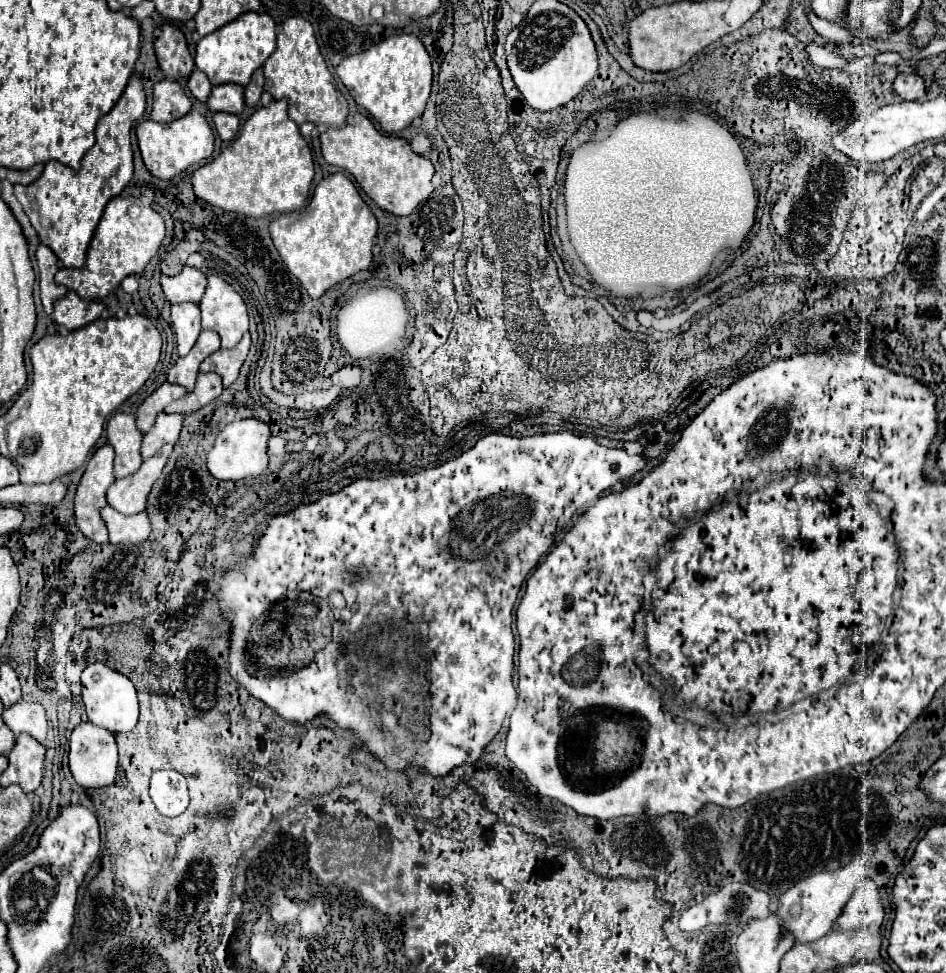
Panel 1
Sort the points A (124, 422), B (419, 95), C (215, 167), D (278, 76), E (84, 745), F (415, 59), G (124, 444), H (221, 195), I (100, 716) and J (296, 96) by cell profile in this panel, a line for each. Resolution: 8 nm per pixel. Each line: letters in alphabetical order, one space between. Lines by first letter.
A G
B F
C H
D J
E
I

